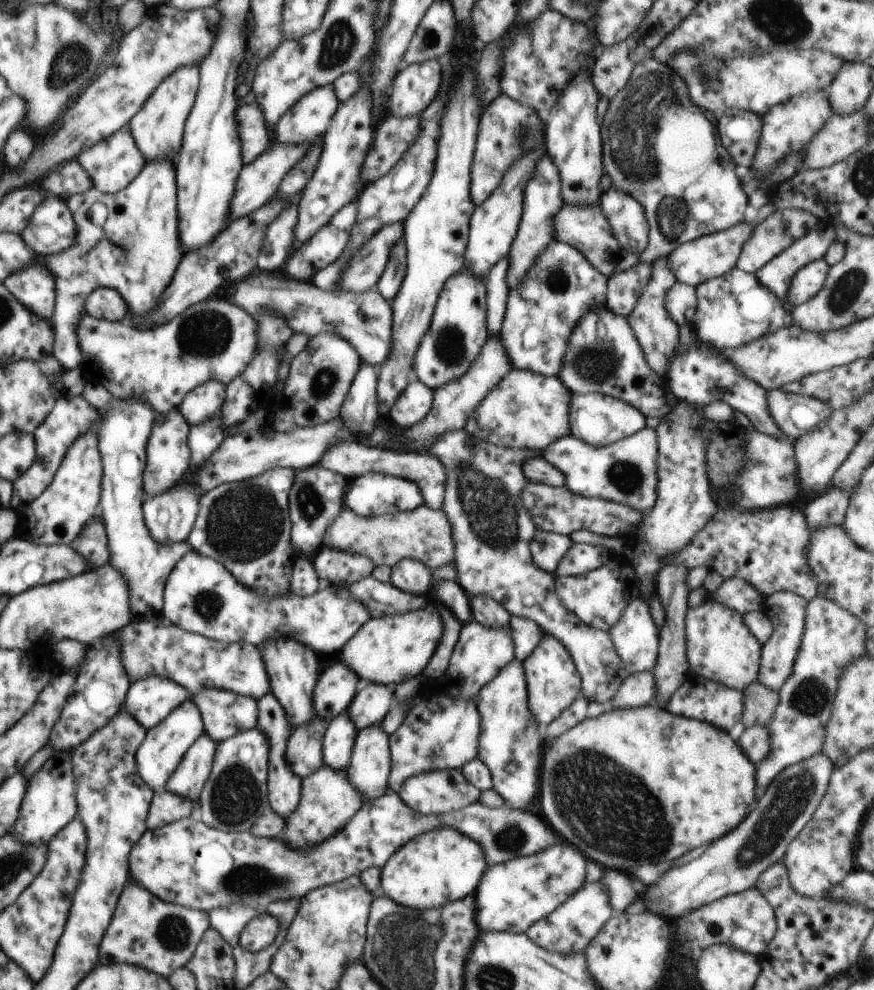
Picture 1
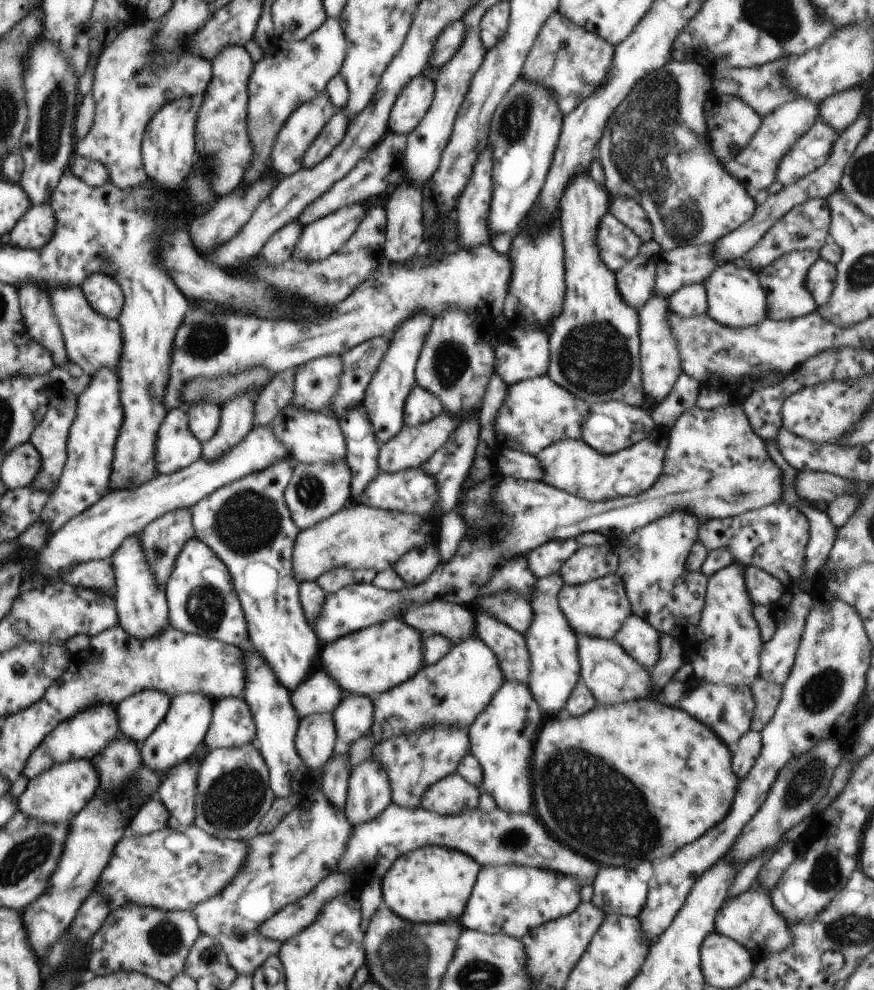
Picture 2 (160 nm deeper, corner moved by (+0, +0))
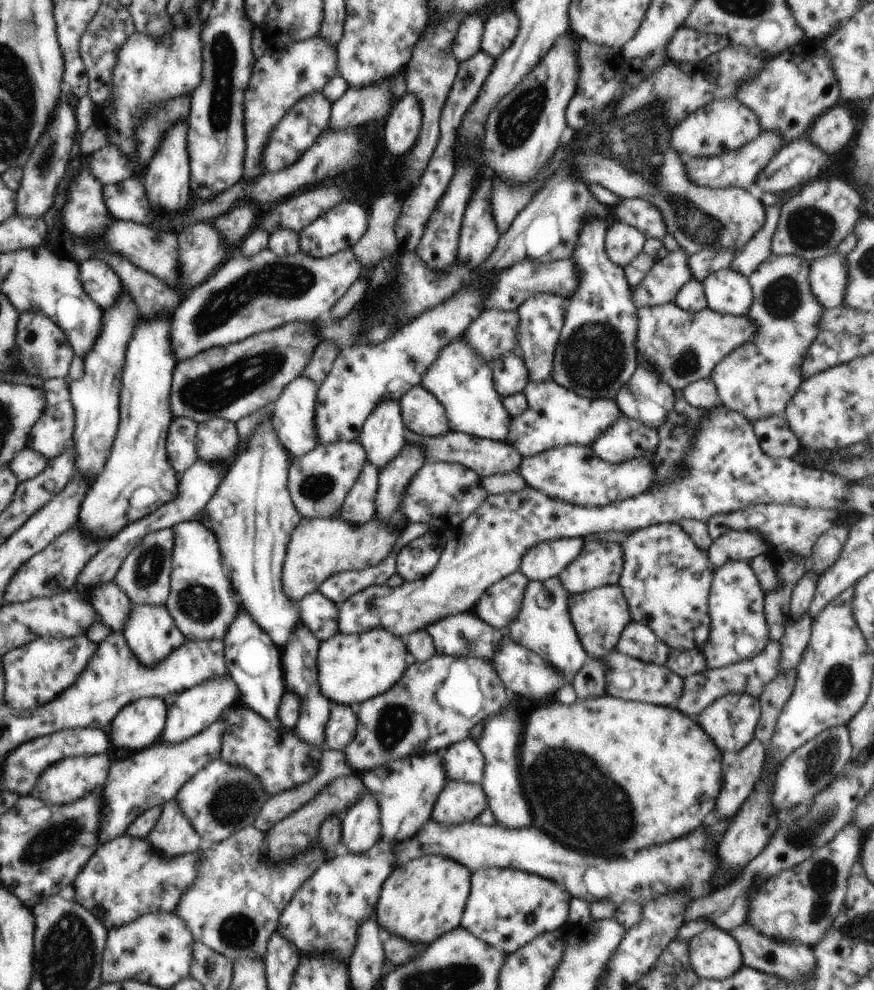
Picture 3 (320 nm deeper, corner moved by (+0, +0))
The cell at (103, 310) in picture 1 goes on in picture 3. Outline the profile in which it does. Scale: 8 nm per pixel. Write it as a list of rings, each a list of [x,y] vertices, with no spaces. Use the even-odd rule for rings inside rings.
[[[84,260],[80,264],[80,282],[100,308],[108,308],[122,292],[120,278],[104,260]]]

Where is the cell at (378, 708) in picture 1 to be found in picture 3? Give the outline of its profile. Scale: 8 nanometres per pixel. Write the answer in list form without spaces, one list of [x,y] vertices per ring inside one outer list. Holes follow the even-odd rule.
[[[333,703],[328,722],[324,727],[323,744],[325,748],[342,751],[354,738],[358,726],[355,707]]]

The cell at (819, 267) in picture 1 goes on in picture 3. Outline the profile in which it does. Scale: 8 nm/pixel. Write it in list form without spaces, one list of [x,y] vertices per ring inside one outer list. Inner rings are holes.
[[[834,252],[813,260],[809,267],[809,285],[818,302],[826,309],[842,305],[849,282],[847,255]]]

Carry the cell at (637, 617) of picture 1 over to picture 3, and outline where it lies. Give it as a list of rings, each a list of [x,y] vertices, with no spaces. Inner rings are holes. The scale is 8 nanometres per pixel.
[[[630,621],[622,631],[616,650],[631,659],[665,665],[671,649],[645,624]]]

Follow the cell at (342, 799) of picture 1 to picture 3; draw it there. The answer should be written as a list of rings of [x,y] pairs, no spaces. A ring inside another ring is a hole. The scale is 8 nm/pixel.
[[[252,824],[242,830],[231,834],[227,840],[217,843],[203,843],[201,855],[197,862],[197,879],[180,895],[174,913],[178,915],[188,930],[193,934],[196,943],[204,943],[212,950],[223,954],[235,963],[235,960],[256,957],[264,958],[267,952],[267,944],[273,932],[278,928],[278,921],[286,905],[293,899],[294,893],[300,888],[300,884],[312,876],[316,870],[316,860],[322,860],[320,848],[306,850],[296,860],[291,859],[285,865],[268,867],[260,864],[258,860],[260,846],[262,846],[264,834]]]

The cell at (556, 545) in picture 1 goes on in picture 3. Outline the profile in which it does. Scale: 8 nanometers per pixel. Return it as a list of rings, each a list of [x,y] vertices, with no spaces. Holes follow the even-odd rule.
[[[562,537],[542,541],[532,546],[519,564],[519,570],[529,581],[545,581],[559,574],[580,554],[584,540]]]

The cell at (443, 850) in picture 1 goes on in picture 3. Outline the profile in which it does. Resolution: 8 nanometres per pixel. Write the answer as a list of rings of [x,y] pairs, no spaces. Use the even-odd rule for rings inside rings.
[[[421,856],[396,866],[382,886],[375,919],[386,932],[404,938],[411,945],[424,947],[438,936],[461,926],[470,887],[471,872],[455,860],[440,856]]]

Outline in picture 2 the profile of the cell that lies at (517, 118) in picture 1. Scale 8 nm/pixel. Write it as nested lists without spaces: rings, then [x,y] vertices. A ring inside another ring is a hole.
[[[478,162],[458,200],[458,240],[462,248],[478,248],[490,242],[488,212],[492,202],[492,162]]]

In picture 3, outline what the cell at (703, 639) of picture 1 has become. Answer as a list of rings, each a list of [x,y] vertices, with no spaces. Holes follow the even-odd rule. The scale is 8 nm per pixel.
[[[726,561],[713,572],[709,594],[709,615],[711,631],[708,642],[702,648],[707,660],[707,668],[722,668],[740,661],[753,659],[762,652],[769,643],[769,628],[764,605],[765,593],[754,569],[746,561]]]

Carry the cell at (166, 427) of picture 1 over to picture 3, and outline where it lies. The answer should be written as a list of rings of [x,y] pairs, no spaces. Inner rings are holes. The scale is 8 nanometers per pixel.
[[[174,418],[166,439],[167,455],[178,476],[184,474],[197,460],[197,426],[192,418]]]

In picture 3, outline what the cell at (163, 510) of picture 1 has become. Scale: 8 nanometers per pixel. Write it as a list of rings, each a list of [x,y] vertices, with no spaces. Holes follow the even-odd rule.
[[[172,528],[162,529],[144,535],[122,562],[114,584],[126,594],[132,605],[152,605],[164,607],[170,594],[171,552],[175,534]]]

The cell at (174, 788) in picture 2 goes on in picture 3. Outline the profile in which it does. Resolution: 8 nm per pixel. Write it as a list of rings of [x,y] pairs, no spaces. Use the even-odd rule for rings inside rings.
[[[175,798],[162,807],[160,818],[146,838],[150,846],[167,859],[198,851],[203,842]]]

